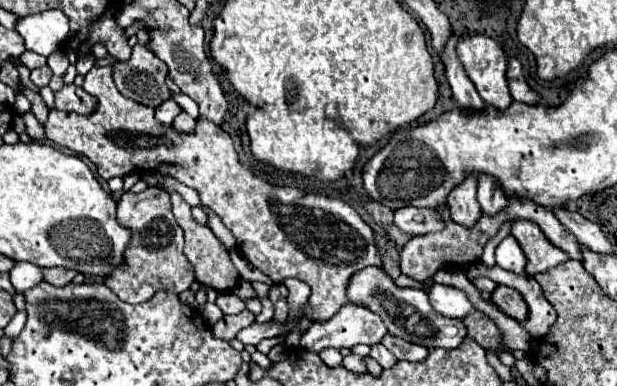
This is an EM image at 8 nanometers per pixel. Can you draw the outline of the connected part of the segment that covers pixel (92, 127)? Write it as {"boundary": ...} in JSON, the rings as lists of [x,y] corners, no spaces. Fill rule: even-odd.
{"boundary":[[[94,67],[86,75],[84,81],[86,93],[98,99],[96,109],[90,115],[78,115],[78,113],[64,113],[52,109],[48,115],[48,121],[44,125],[46,137],[54,141],[56,145],[68,147],[80,155],[86,155],[98,169],[98,175],[102,179],[110,179],[116,175],[128,175],[148,169],[158,169],[160,173],[172,175],[178,181],[182,181],[188,187],[194,187],[200,195],[202,207],[216,213],[222,223],[232,231],[236,239],[236,247],[242,251],[242,255],[264,275],[272,279],[272,283],[282,283],[288,277],[296,277],[310,285],[310,305],[302,309],[302,315],[306,319],[325,321],[330,319],[344,303],[346,299],[346,285],[354,271],[368,267],[368,265],[382,265],[378,249],[374,245],[374,231],[368,223],[360,219],[360,215],[344,201],[332,199],[326,195],[314,195],[314,193],[302,193],[296,187],[274,187],[266,183],[264,179],[256,177],[248,167],[244,167],[238,161],[238,155],[234,151],[232,139],[222,127],[198,119],[196,131],[190,135],[180,135],[172,127],[160,125],[154,119],[154,109],[140,105],[124,95],[118,93],[110,67]]]}

